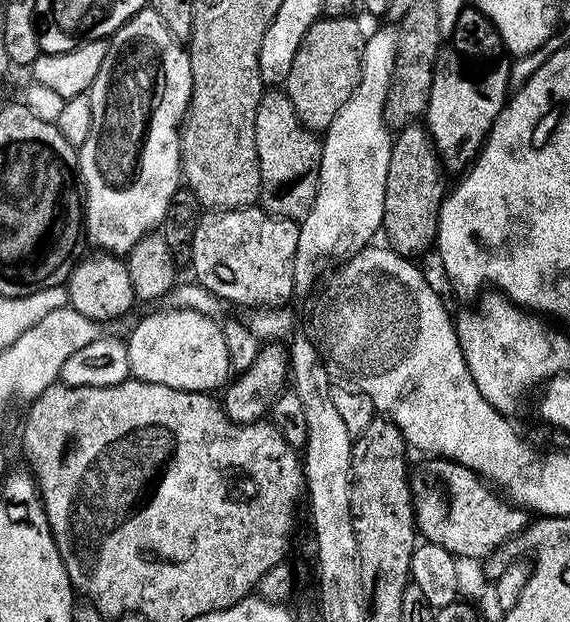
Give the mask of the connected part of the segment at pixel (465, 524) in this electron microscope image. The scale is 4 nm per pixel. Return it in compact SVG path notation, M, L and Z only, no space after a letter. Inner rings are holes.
M429 458L426 461L426 464L419 465L414 472L412 469L409 476L409 491L413 494L413 518L417 531L428 543L445 547L457 558L466 556L469 560L477 560L480 556L483 556L482 558L493 556L500 544L507 543L512 536L520 537L524 533L527 527L526 509L498 494L467 466L444 458Z

